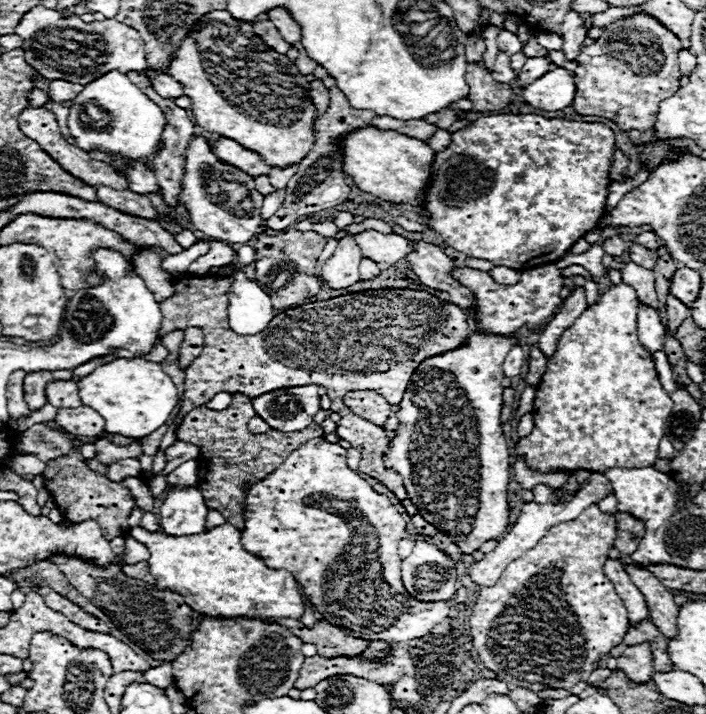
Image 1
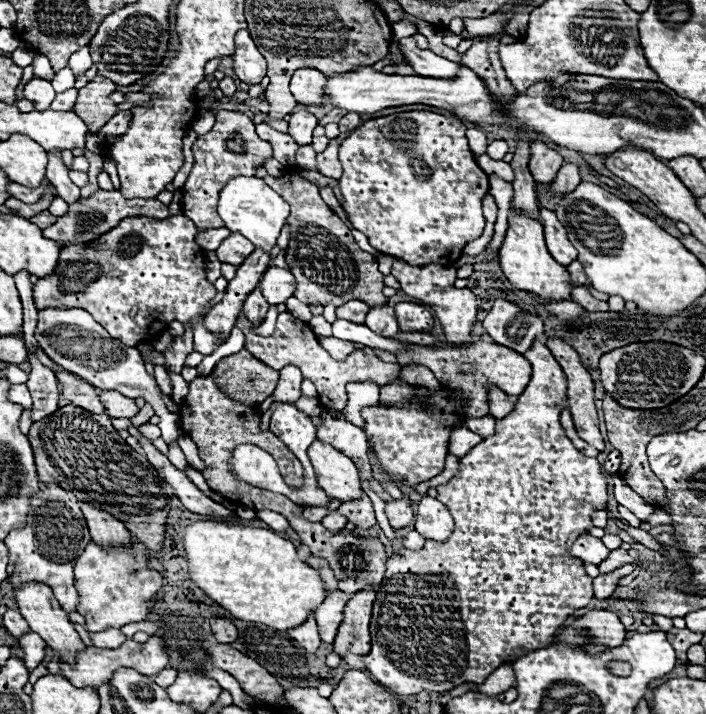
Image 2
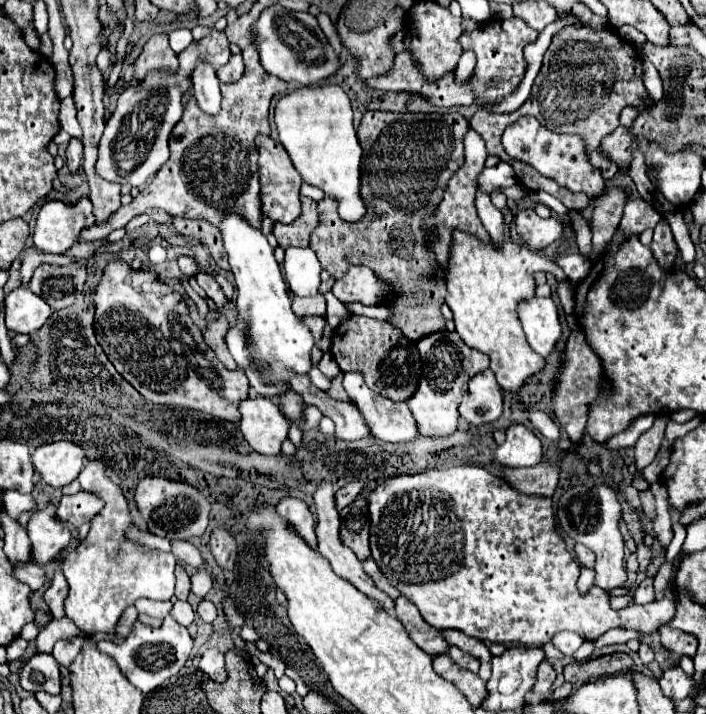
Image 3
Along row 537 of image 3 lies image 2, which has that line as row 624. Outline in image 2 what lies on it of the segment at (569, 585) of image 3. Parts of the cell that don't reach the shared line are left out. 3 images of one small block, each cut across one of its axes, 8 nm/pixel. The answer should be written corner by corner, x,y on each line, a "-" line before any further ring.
534,340
532,348
524,356
528,358
528,362
532,366
532,378
530,378
526,390
520,394
518,402
514,404
514,410
506,418
496,420
494,436
484,438
478,446
474,446
466,456
460,458
460,474
456,478
452,478
446,486
438,488
438,500
450,508
454,522
456,522
450,542
438,544
438,542
426,540
426,544
420,552
412,552
412,550
404,548
404,550
400,550
400,554
388,558
388,562
386,562
388,570
386,570
382,586
376,594
372,624
370,624
372,650
366,656
362,656
362,662
366,664
366,670
370,670
374,674
374,678
382,686
392,690
394,694
410,696
410,694
418,694
422,690
446,692
450,688
456,688
462,682
482,684
486,680
486,676
492,674
504,662
514,662
530,650
546,648
554,640
554,632
562,626
562,622
576,608
588,606
588,602
594,596
592,578
586,576
582,562
568,554
568,546
570,546
570,542
574,542
574,538
578,538
580,534
586,534
588,528
592,528
592,518
590,518
592,512
602,510
606,506
608,476
602,474
602,466
596,458
588,458
580,450
574,448
572,440
566,436
564,428
560,426
560,412
562,412
560,406
566,406
566,376
564,376
562,368
558,366
558,362
554,360
554,356
550,354
550,350
542,342

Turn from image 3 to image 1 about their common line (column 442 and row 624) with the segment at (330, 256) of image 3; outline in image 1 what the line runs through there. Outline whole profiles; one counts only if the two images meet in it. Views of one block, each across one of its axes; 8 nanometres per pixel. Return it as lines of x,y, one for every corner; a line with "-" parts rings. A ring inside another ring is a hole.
54,554
52,562
66,574
68,582
82,596
86,596
94,606
100,606
112,618
114,626
154,660
174,660
184,652
194,624
190,618
192,608
184,602
184,598
180,598
180,594
160,590
136,578
128,578
116,564
100,568
94,562
66,554
-
284,620
280,624
290,628
302,642
312,642
322,658
338,658
338,656
354,658
368,648
366,640
346,636
340,632
340,628
328,622
318,622
314,628
306,628
302,622
292,620

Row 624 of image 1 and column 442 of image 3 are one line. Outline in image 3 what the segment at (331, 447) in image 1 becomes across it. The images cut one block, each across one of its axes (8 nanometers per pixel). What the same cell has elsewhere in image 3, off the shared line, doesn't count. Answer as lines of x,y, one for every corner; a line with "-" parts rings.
456,332
430,334
416,342
416,350
422,356
422,378
416,394
408,400
410,412
418,424
418,432
424,436
448,436
458,428
458,404
468,388
472,376
488,368
486,354
470,348

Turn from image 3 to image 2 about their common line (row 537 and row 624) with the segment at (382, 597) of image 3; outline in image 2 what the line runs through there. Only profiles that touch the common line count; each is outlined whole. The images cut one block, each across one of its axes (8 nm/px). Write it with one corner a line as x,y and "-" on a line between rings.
336,590
336,592
328,594
326,600
314,612
322,642
328,642
328,644
334,642
334,636
336,636
336,630
342,622
342,612
344,612
344,606
346,606
348,600
350,600
348,594

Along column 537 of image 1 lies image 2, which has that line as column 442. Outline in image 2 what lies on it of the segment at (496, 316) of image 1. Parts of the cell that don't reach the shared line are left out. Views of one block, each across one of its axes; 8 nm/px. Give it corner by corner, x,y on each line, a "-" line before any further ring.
394,260
392,264
392,276
400,282
400,290
404,290
408,296
420,300
426,306
432,306
436,312
444,334
450,342
450,346
458,346
464,342
472,342
470,336
472,324
476,322
476,296
468,288
454,288
456,280
456,268
444,268
444,266
410,266
402,260

